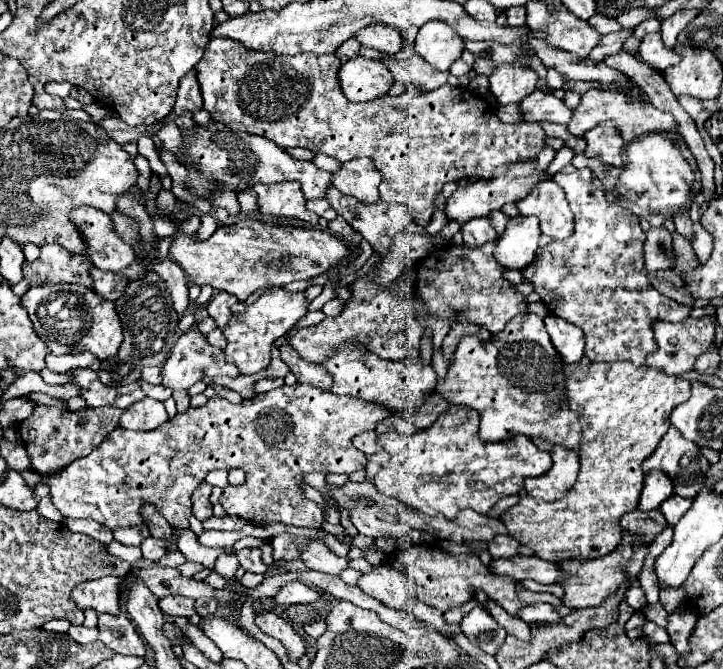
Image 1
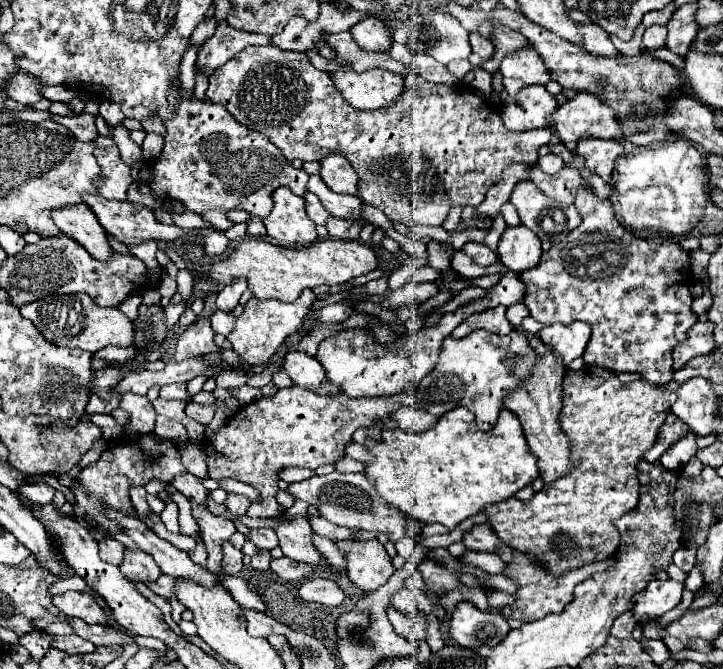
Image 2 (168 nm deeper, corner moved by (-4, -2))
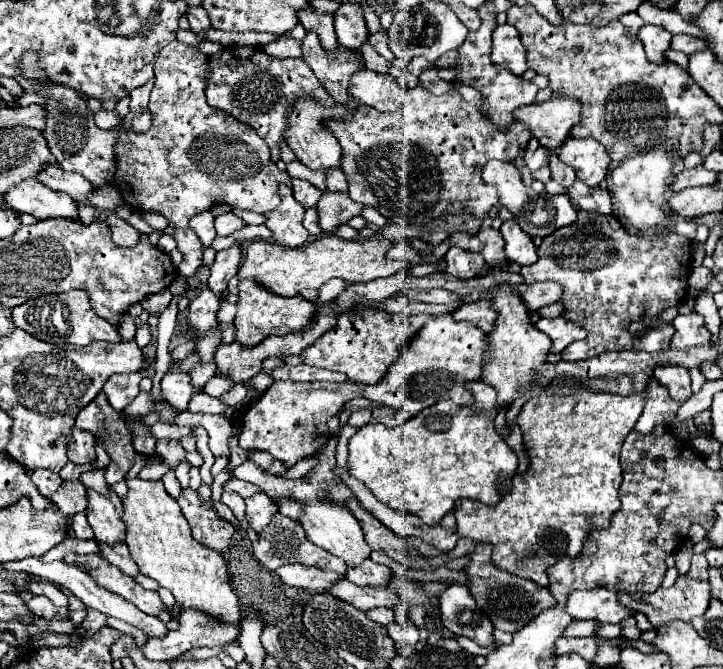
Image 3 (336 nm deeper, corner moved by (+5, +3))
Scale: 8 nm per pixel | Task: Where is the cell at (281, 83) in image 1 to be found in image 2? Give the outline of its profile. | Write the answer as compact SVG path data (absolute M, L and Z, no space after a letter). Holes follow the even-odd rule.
M273 44L247 46L215 70L209 78L207 98L223 104L239 124L267 136L289 162L295 158L321 162L327 154L345 154L359 174L359 196L363 196L367 204L381 208L389 220L407 222L407 226L433 226L433 218L447 218L449 208L457 202L477 206L483 202L487 190L501 180L509 164L535 164L539 148L551 138L549 128L529 132L507 130L501 114L471 88L435 84L423 78L419 78L413 88L405 90L391 106L359 112L339 94L331 74L317 70L307 54L279 50Z

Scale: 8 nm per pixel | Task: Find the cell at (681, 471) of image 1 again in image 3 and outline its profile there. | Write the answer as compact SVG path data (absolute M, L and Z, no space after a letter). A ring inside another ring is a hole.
M654 377L648 381L646 389L640 393L642 397L646 397L646 403L644 403L644 411L640 415L640 419L636 421L636 431L638 433L652 433L654 425L656 423L662 423L664 425L664 419L672 413L676 413L676 409L680 407L678 401L674 401L670 397L670 393L664 389L664 385L660 385Z

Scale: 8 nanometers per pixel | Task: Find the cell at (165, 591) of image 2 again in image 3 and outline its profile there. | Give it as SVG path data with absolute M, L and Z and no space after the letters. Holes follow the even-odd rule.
M100 543L100 555L106 557L108 563L114 563L118 565L124 573L128 573L130 577L138 575L138 565L134 565L134 559L130 557L128 549L124 543L116 543L116 545L106 545L106 543Z

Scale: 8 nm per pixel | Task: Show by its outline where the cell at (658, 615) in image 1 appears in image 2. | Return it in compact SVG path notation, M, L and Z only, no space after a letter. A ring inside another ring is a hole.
M632 611L623 612L623 614L614 621L613 628L611 628L611 636L616 638L631 637L632 633L630 633L630 623L635 624L635 618Z

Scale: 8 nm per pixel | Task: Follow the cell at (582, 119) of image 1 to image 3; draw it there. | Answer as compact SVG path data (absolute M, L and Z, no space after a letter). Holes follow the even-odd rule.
M572 97L548 99L540 105L526 105L514 111L516 121L524 123L532 137L546 149L558 149L570 137L570 129L580 117L578 101Z

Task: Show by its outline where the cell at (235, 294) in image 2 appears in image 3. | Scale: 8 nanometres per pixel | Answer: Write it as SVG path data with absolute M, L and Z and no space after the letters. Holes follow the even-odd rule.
M234 243L230 249L216 253L214 263L210 265L208 285L210 285L210 289L214 289L214 293L218 297L226 289L230 277L234 277L238 273L240 263L242 263L242 245L240 243Z

